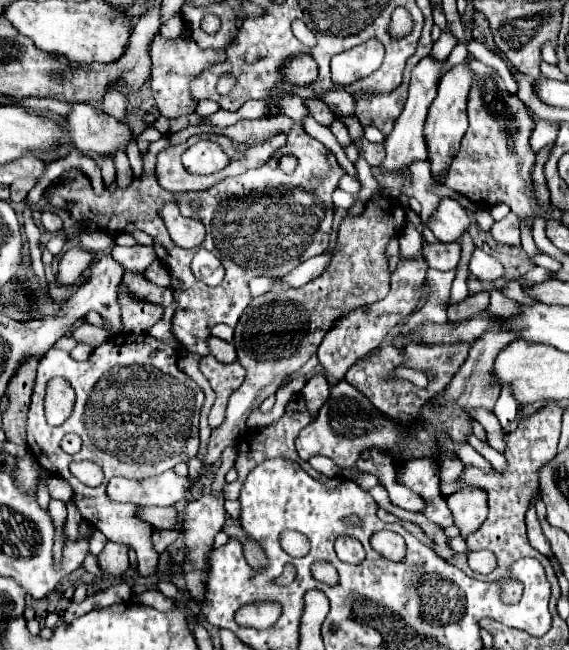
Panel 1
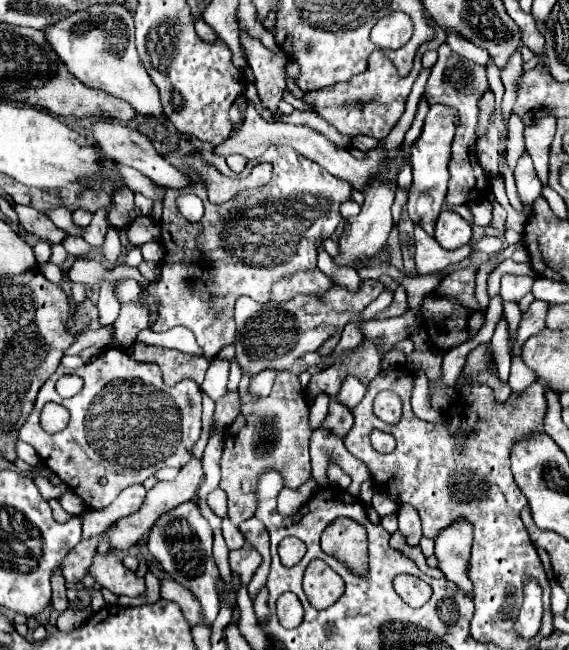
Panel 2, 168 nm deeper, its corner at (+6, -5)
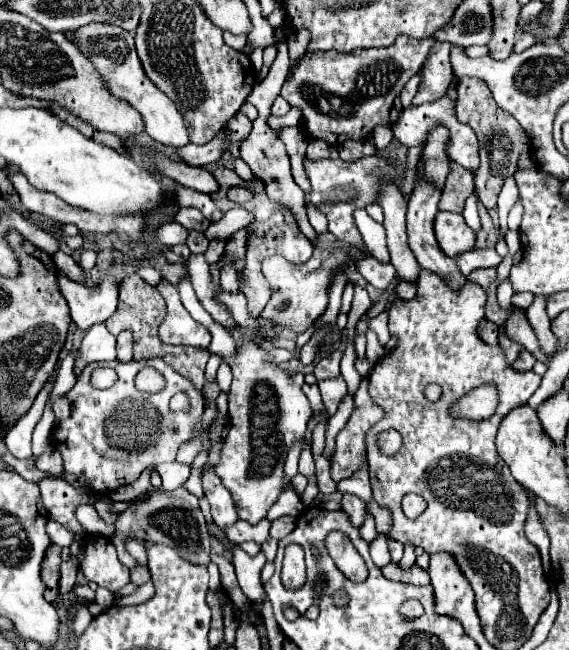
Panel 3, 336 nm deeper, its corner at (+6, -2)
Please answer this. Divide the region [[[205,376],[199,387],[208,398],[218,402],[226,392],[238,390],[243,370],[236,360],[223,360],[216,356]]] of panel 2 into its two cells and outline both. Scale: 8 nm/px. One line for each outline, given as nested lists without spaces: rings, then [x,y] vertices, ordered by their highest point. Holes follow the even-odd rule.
[[[217,356],[210,362],[210,368],[207,370],[206,377],[199,387],[202,393],[212,401],[218,402],[226,395],[230,365],[231,360],[223,360]]]
[[[231,360],[231,365],[229,367],[227,392],[234,392],[238,390],[241,377],[243,376],[243,370],[240,364],[236,360]]]

